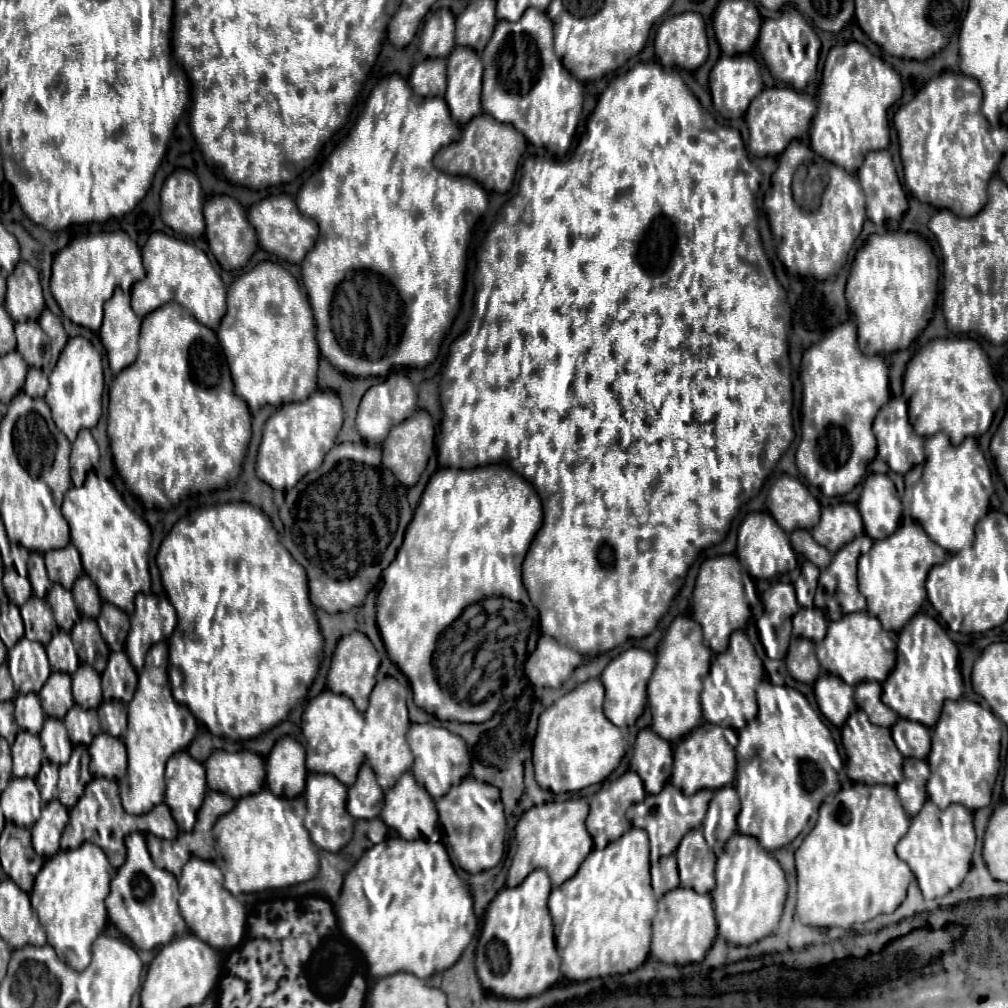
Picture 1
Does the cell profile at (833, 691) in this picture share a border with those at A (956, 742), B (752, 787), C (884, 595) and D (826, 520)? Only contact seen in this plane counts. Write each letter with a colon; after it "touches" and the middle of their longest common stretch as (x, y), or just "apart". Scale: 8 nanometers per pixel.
A: apart
B: touches (820, 714)
C: apart
D: apart

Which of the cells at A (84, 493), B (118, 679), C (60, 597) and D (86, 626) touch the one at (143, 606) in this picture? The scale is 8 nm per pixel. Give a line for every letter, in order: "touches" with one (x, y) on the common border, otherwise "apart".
A: touches (134, 600)
B: touches (129, 661)
C: apart
D: apart

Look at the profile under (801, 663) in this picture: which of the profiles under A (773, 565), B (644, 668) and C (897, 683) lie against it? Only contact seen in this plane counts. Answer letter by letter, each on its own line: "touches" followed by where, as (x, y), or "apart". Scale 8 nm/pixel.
A: apart
B: apart
C: apart

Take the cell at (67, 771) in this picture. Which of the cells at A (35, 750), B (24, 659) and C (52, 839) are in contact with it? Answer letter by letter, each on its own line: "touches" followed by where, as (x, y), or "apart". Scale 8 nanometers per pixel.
A: apart
B: apart
C: touches (63, 804)

